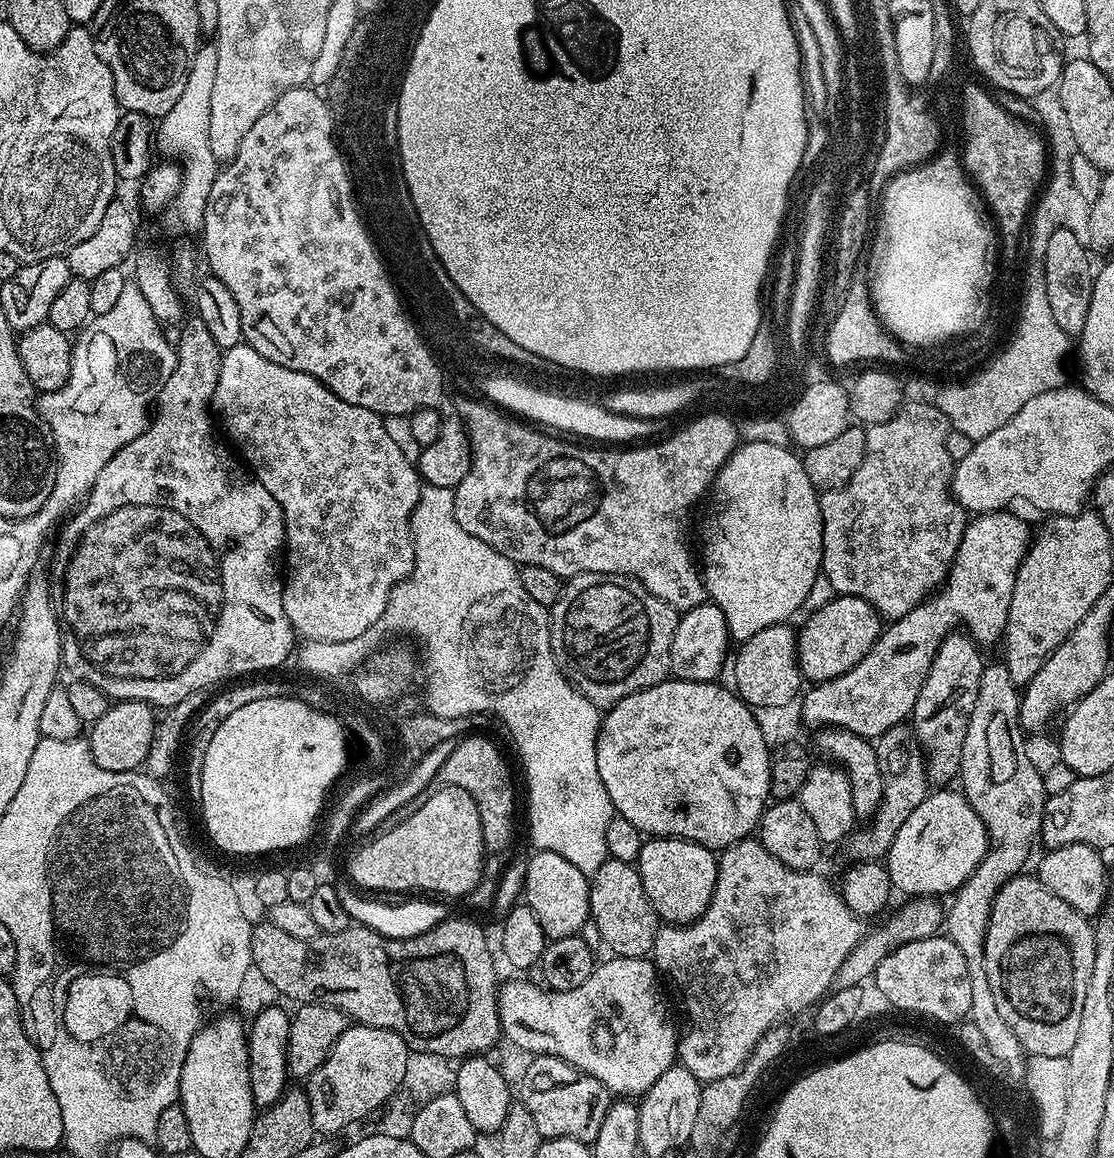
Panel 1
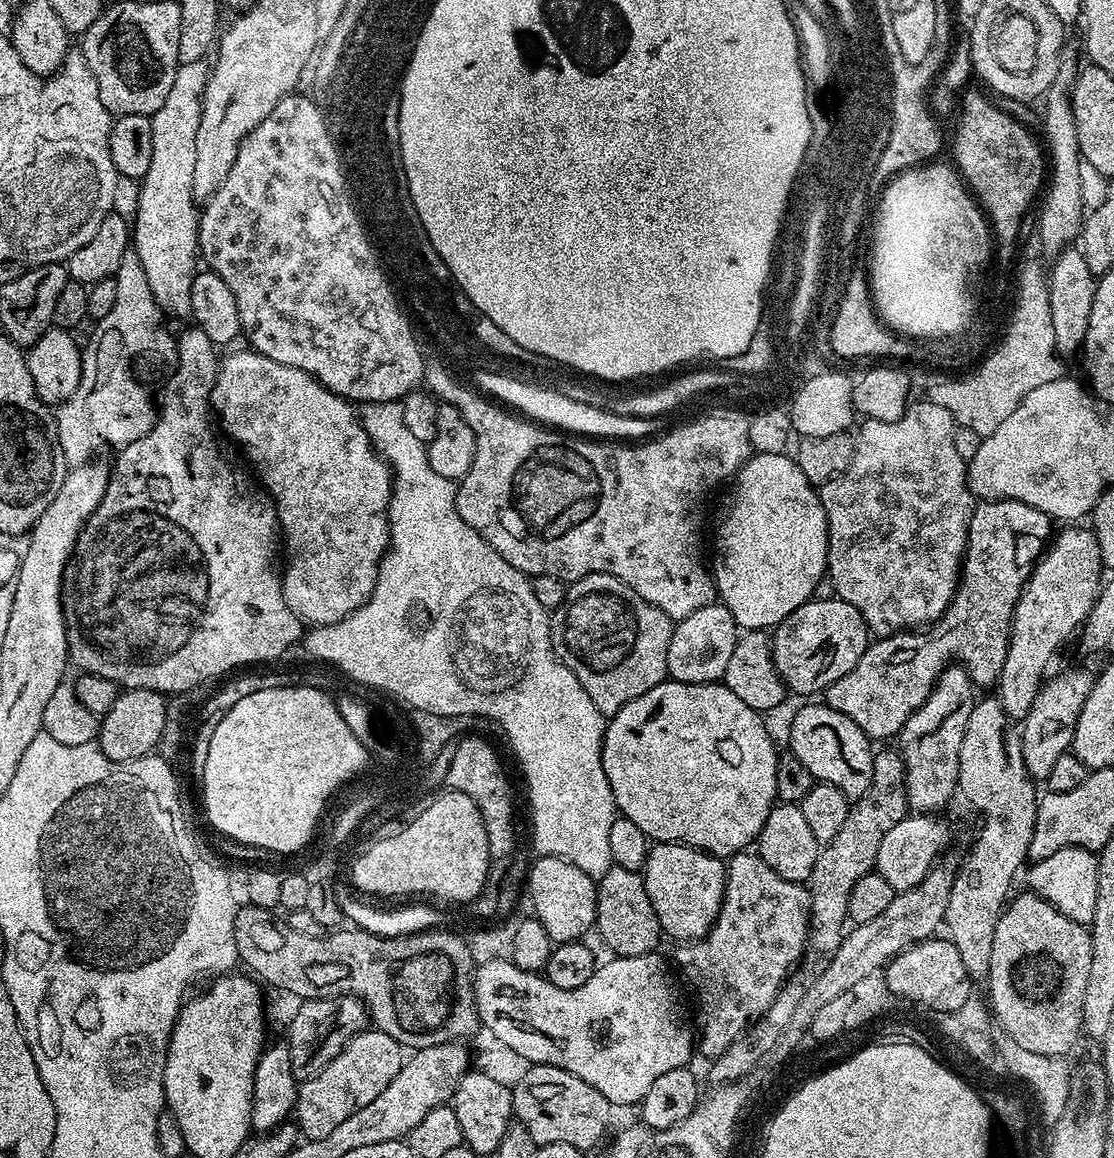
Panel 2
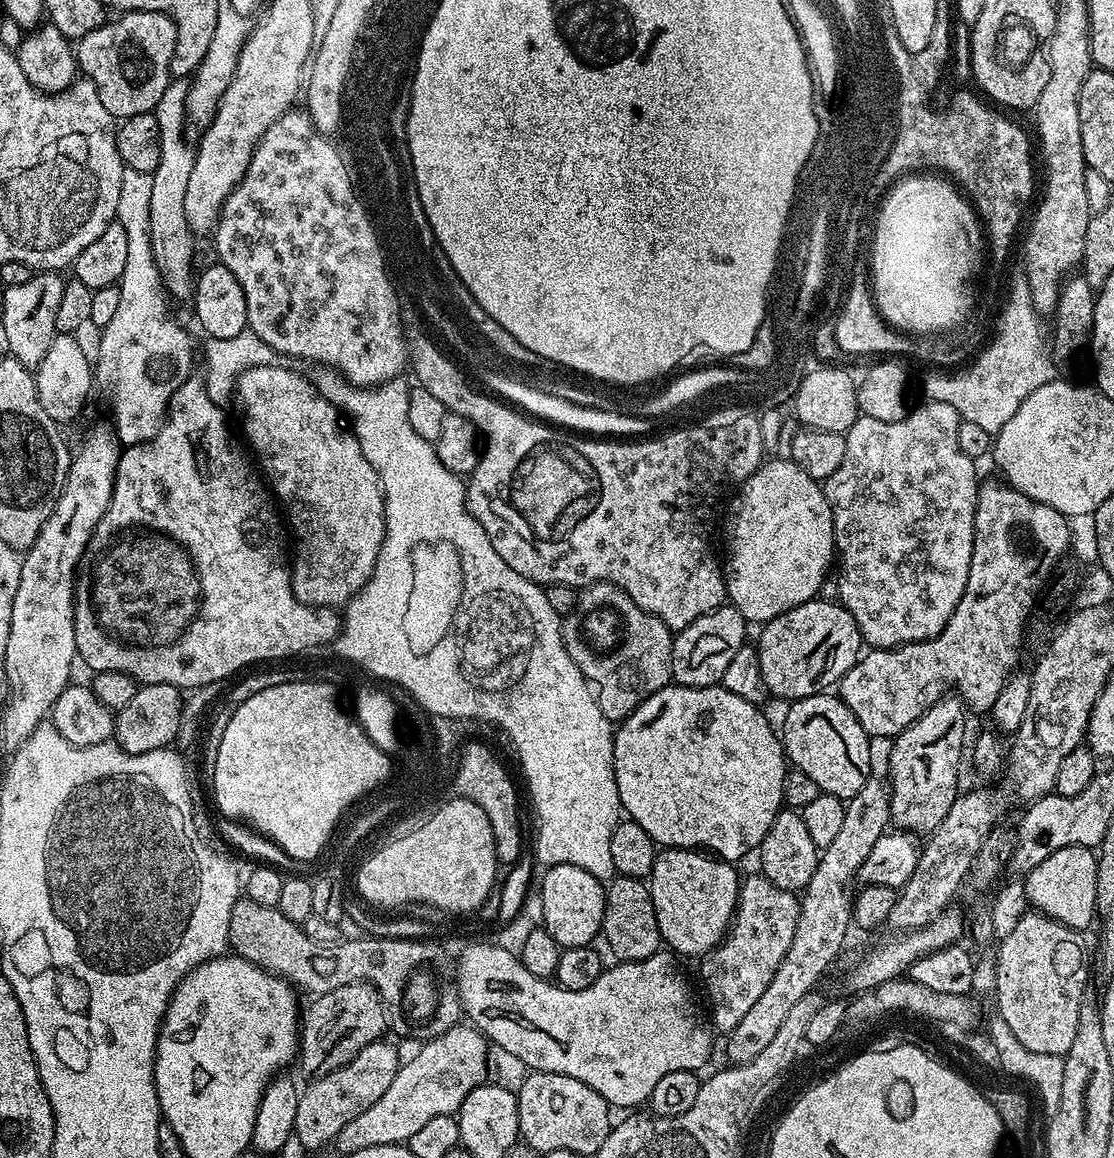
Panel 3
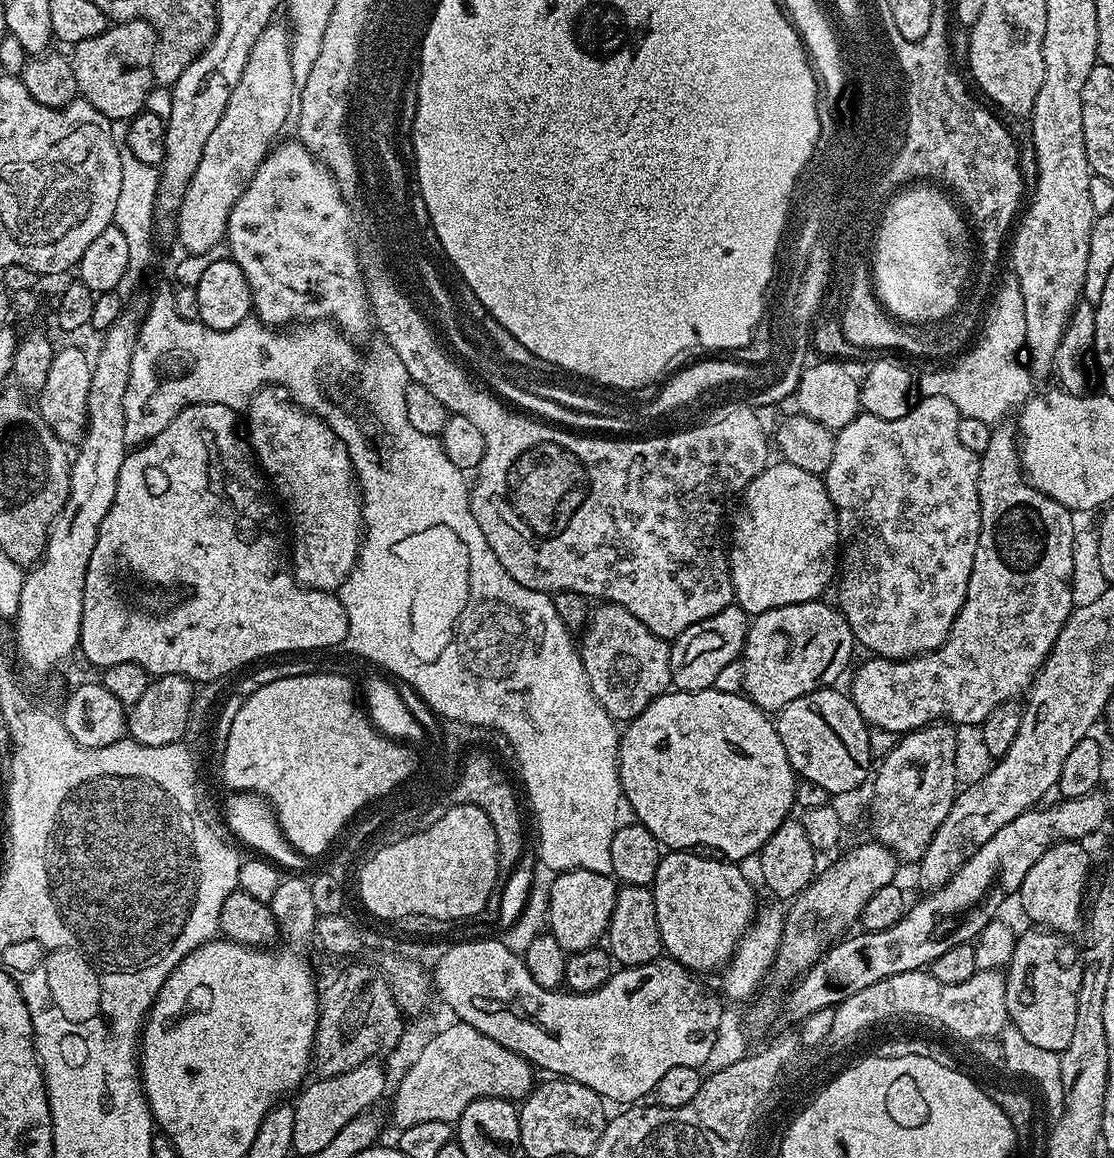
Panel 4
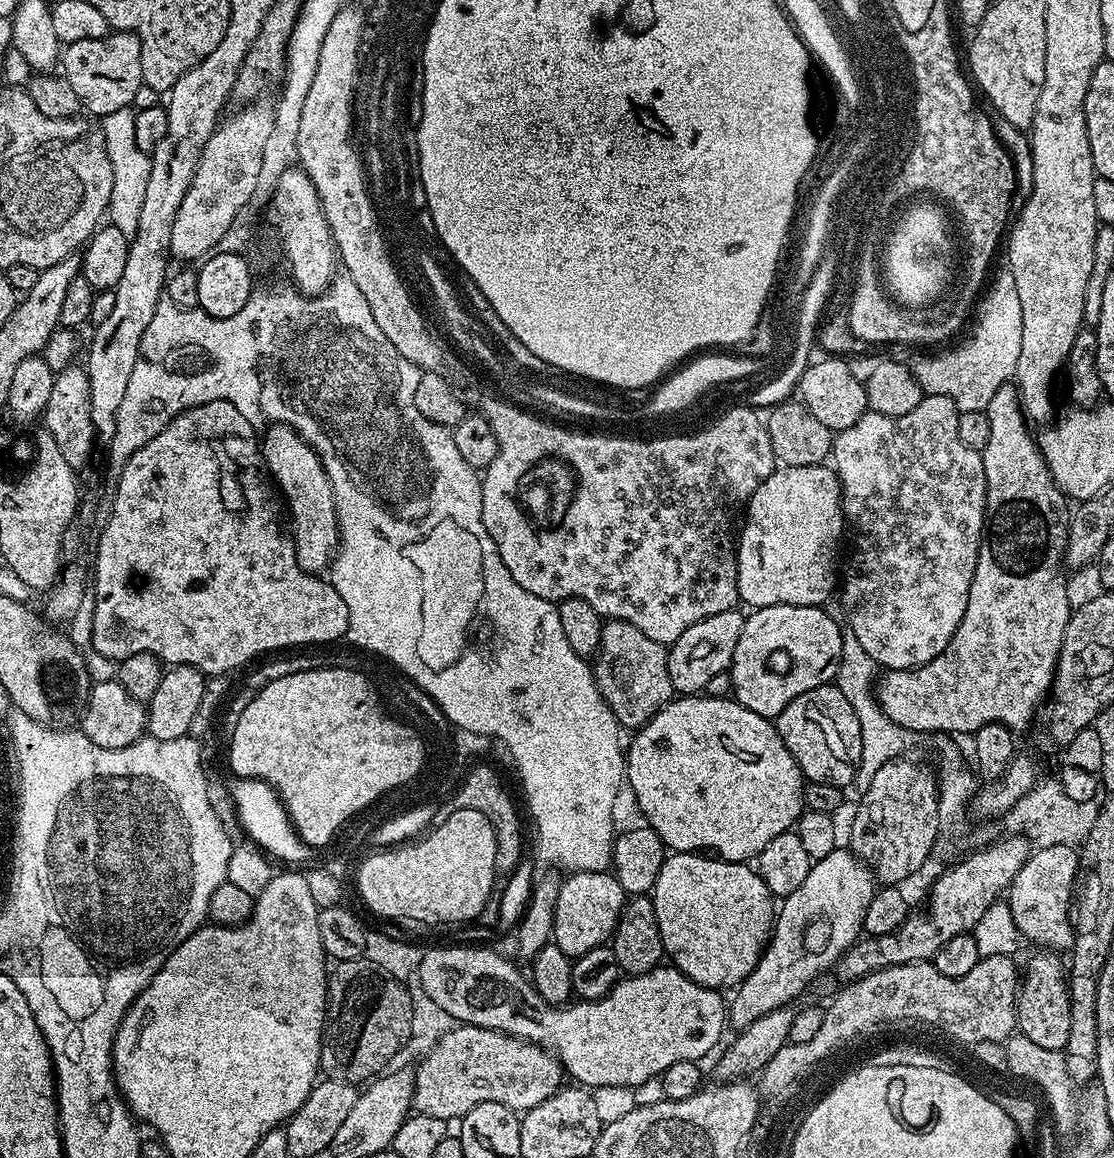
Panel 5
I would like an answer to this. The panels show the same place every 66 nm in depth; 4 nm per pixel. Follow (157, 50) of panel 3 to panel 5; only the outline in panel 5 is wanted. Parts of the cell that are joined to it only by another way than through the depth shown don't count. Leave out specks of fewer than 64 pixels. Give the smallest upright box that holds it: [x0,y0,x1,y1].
[62,31,144,118]

